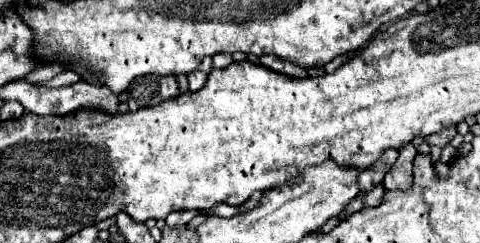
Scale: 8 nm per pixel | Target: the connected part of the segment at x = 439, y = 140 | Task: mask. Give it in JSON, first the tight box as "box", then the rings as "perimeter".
{"box":[426,126,456,148],"perimeter":[[[450,126],[450,128],[444,128],[444,130],[436,132],[436,134],[426,136],[426,142],[428,142],[430,146],[440,146],[440,148],[444,148],[446,144],[450,144],[450,140],[452,140],[454,136],[456,136],[456,128]]]}

